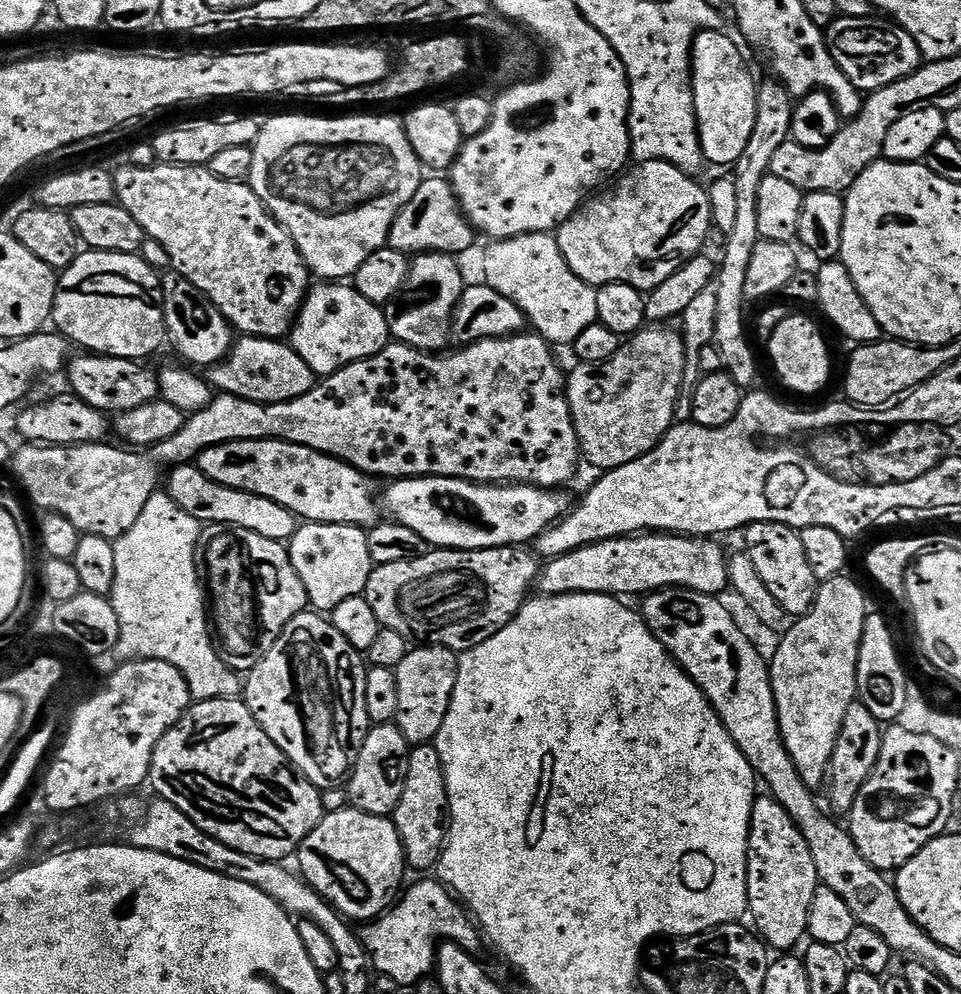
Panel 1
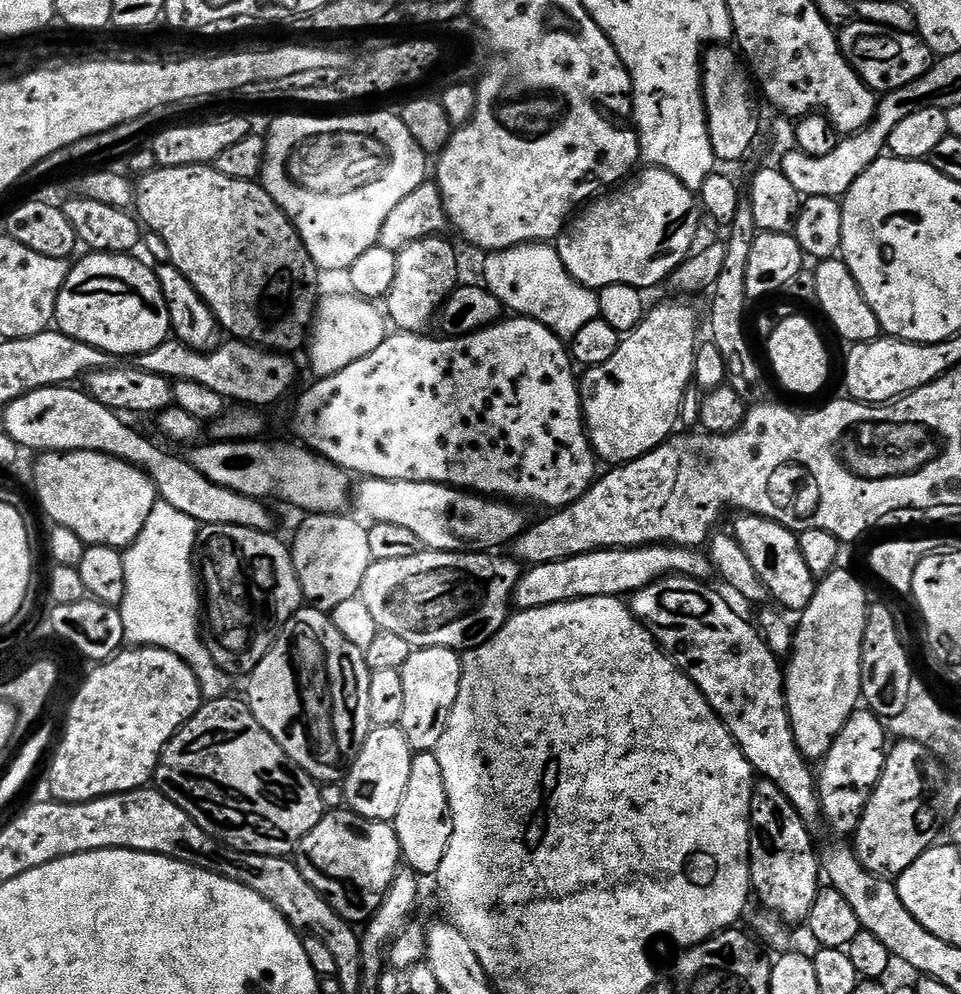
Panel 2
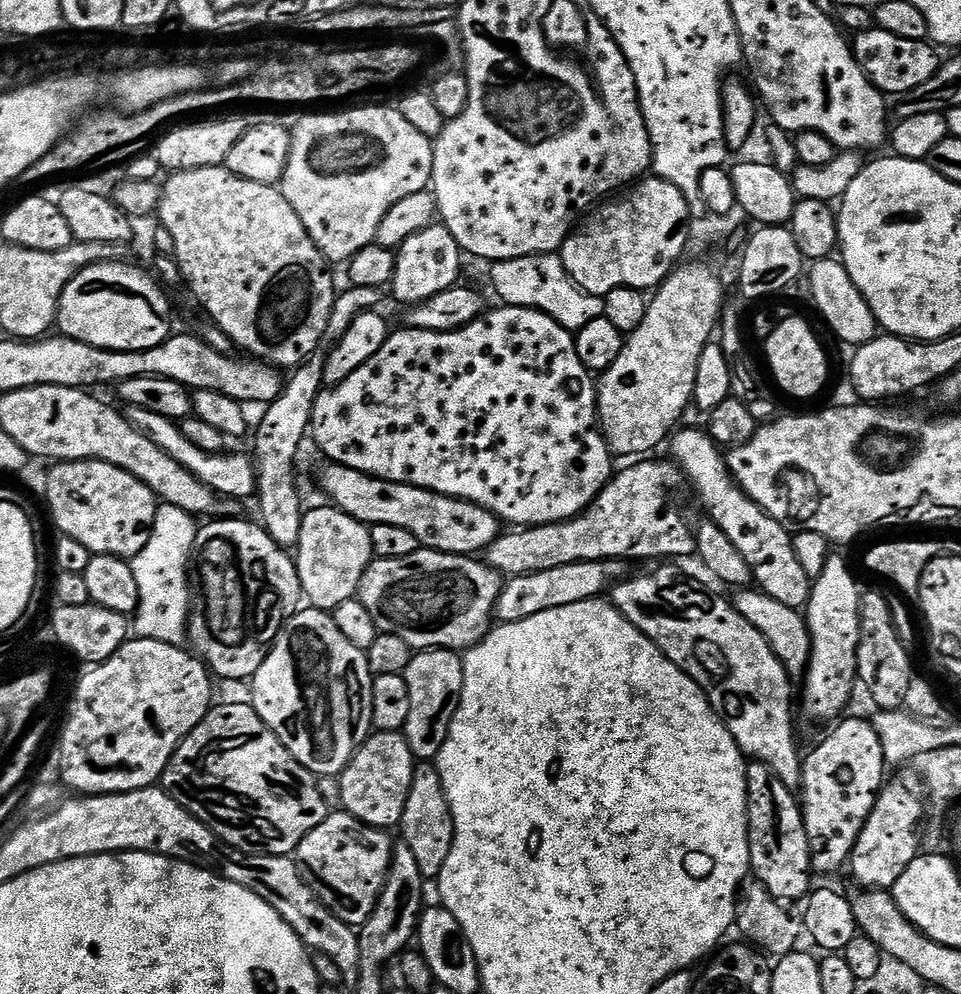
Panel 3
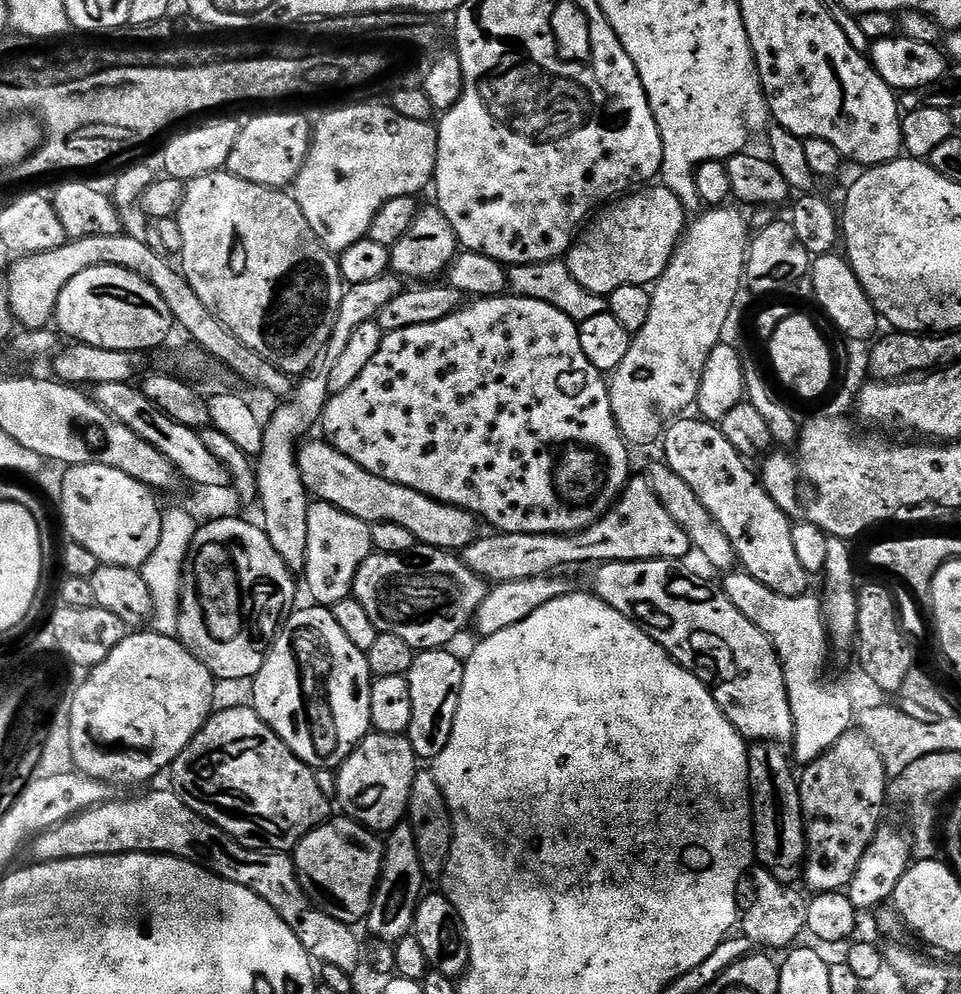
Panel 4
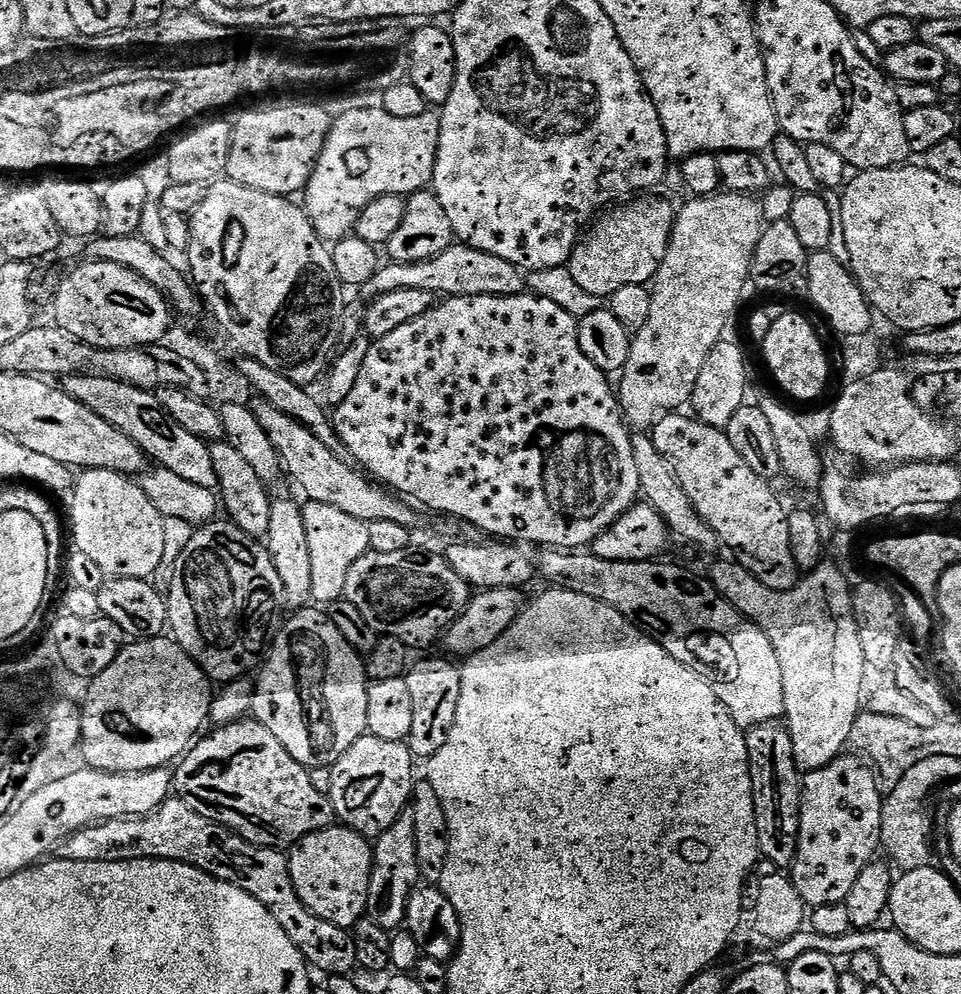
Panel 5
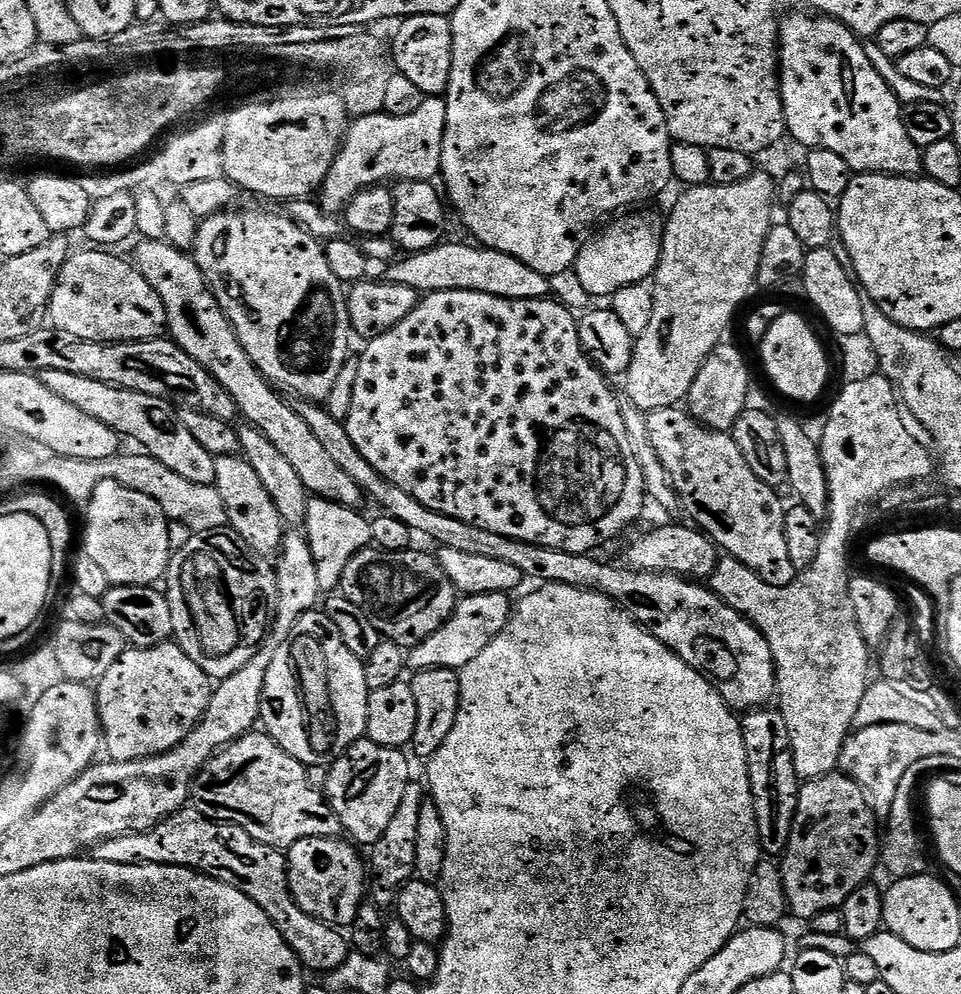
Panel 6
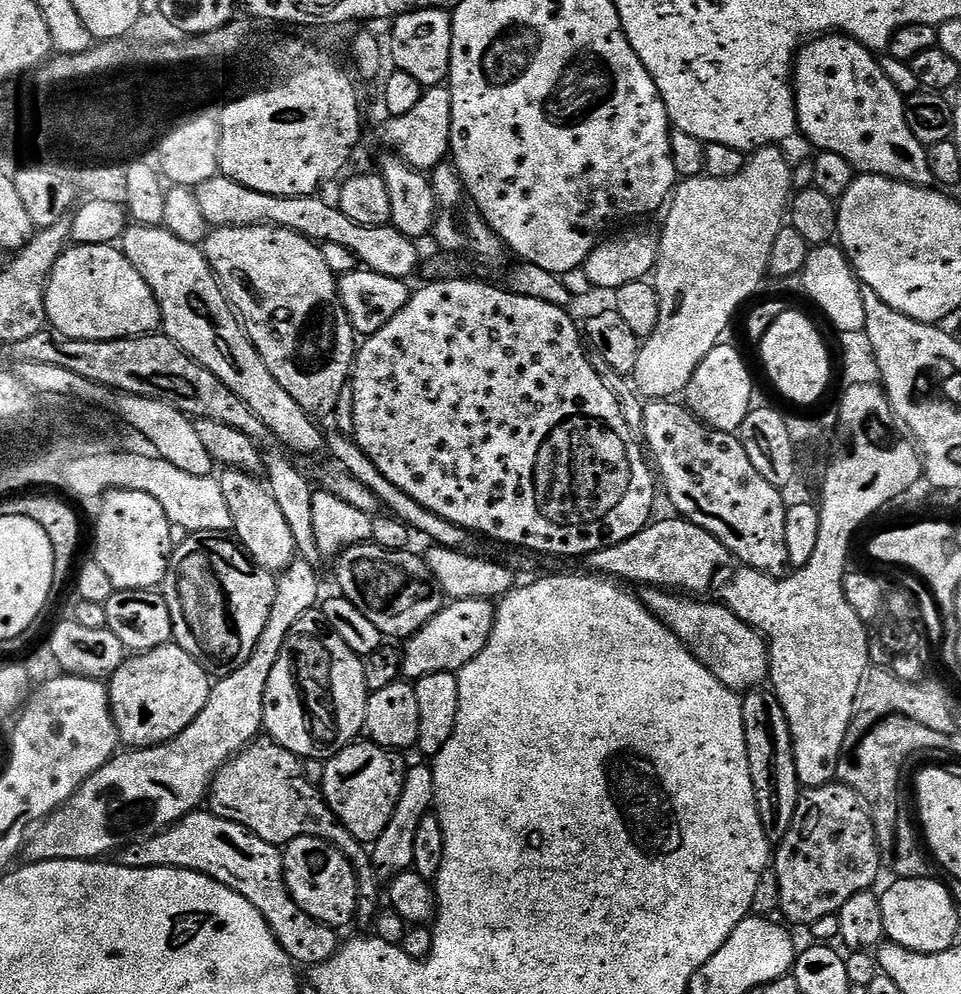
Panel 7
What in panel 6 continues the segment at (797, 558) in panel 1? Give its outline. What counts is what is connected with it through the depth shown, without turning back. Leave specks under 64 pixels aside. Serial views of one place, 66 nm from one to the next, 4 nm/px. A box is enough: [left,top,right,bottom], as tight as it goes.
[647,406,798,586]

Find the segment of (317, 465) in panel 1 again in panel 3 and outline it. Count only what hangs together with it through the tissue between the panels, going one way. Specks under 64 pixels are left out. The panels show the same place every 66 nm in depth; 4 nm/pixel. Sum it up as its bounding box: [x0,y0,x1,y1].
[126,408,257,502]

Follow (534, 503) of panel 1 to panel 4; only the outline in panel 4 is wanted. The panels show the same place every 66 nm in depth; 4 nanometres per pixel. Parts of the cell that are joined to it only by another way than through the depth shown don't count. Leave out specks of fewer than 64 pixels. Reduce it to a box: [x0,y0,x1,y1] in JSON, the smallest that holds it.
[296,440,478,550]

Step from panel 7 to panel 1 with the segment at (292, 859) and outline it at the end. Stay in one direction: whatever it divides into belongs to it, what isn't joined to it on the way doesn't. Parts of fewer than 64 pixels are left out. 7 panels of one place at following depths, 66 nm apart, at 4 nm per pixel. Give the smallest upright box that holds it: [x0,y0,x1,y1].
[299,806,406,922]

